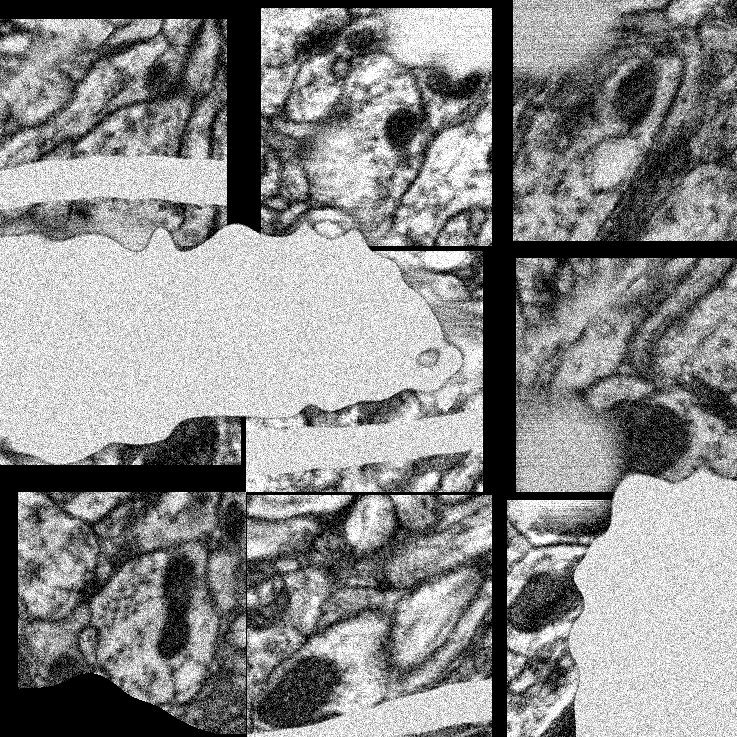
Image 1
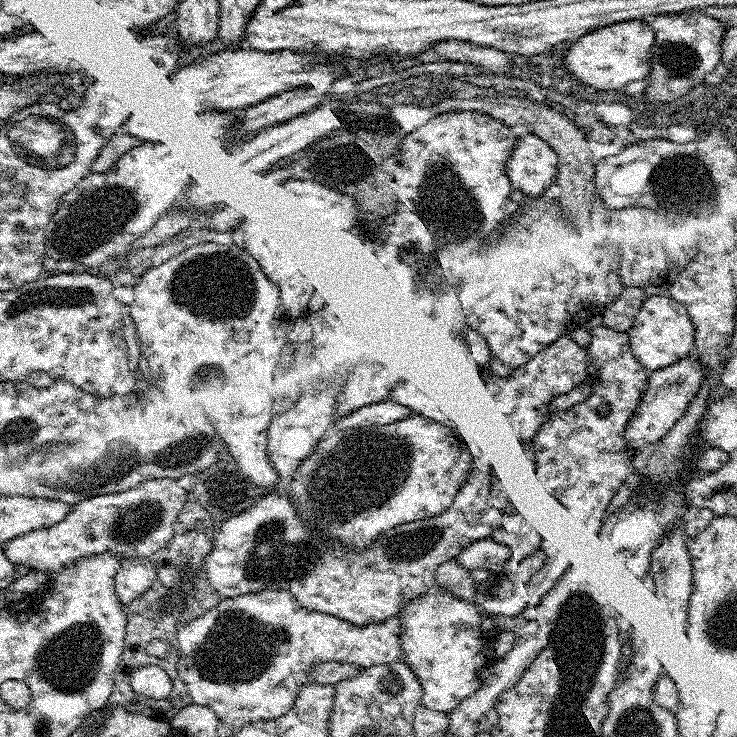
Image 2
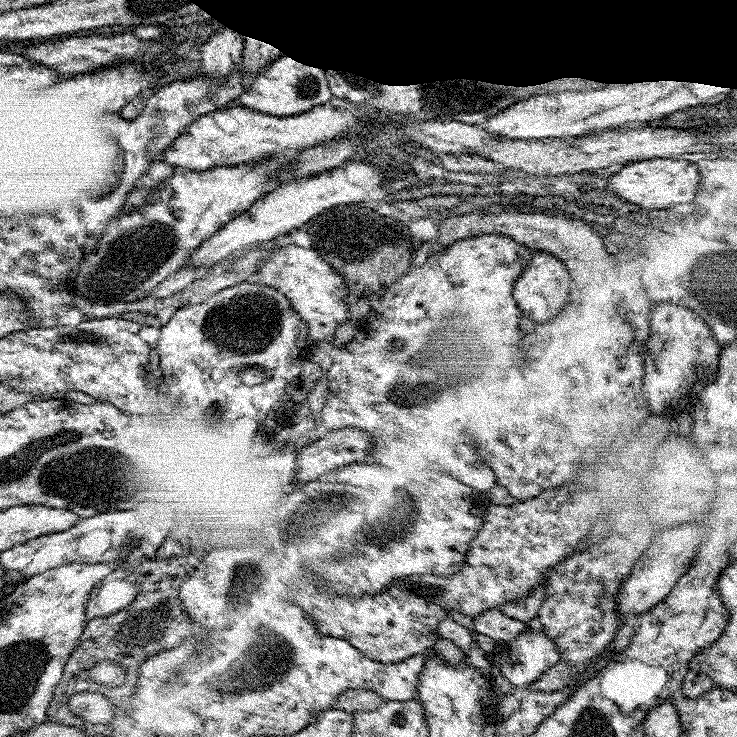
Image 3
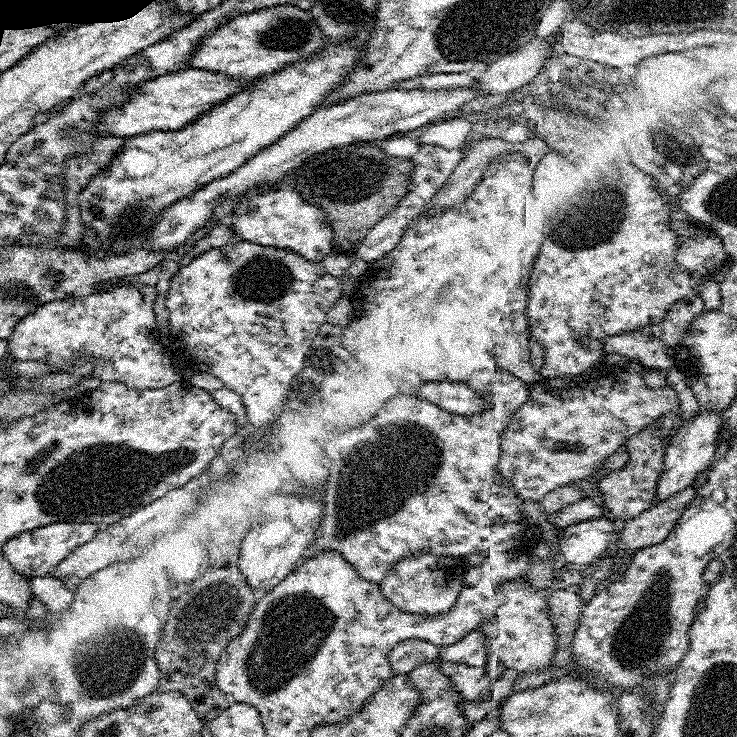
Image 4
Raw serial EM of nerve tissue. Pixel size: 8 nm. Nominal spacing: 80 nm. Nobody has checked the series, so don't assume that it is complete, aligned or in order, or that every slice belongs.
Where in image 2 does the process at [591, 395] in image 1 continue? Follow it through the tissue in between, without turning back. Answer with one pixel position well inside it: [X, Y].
[390, 411]

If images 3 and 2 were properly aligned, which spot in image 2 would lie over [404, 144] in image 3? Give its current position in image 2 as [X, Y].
[381, 30]

